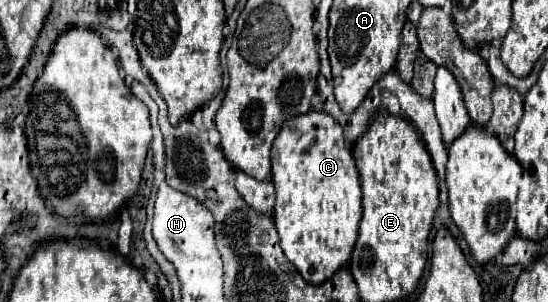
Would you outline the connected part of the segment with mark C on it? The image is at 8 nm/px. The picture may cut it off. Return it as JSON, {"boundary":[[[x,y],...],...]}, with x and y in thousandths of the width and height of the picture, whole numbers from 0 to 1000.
{"boundary":[[[575,364],[531,391],[516,411],[509,450],[498,470],[495,536],[495,603],[502,609],[505,636],[498,735],[509,768],[513,821],[520,848],[538,874],[553,927],[564,940],[589,940],[589,927],[600,927],[619,887],[637,874],[659,735],[659,609],[644,510],[626,457],[626,424],[619,424],[619,411],[593,371]]]}

